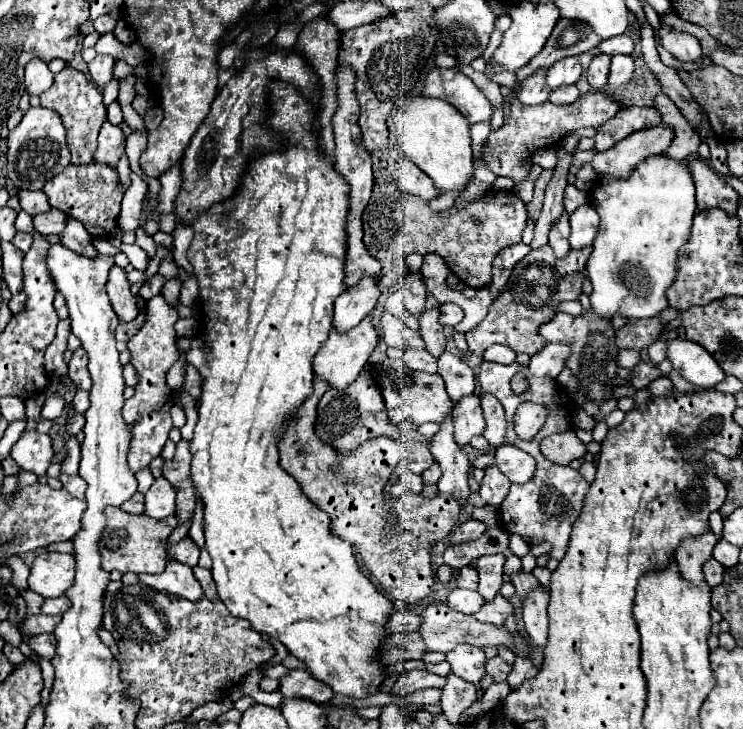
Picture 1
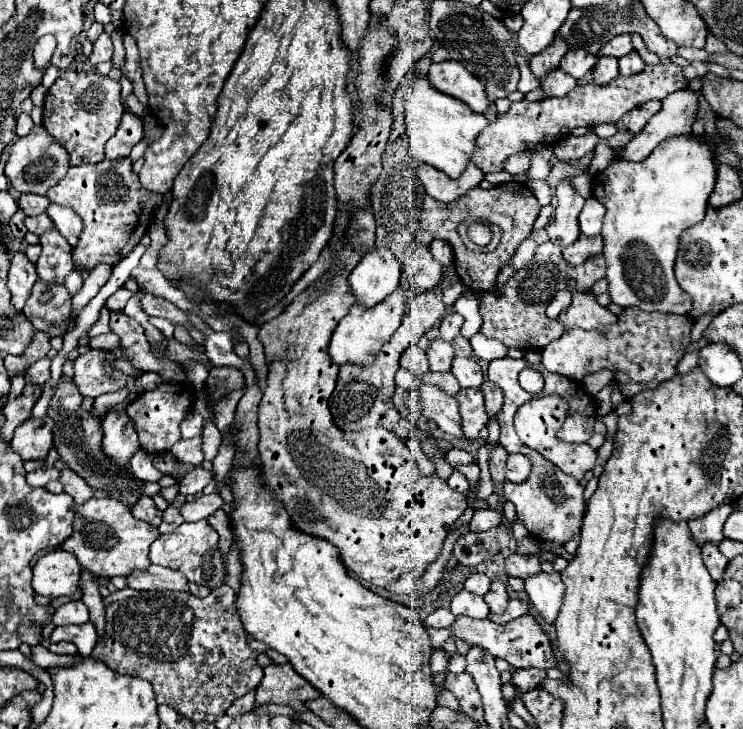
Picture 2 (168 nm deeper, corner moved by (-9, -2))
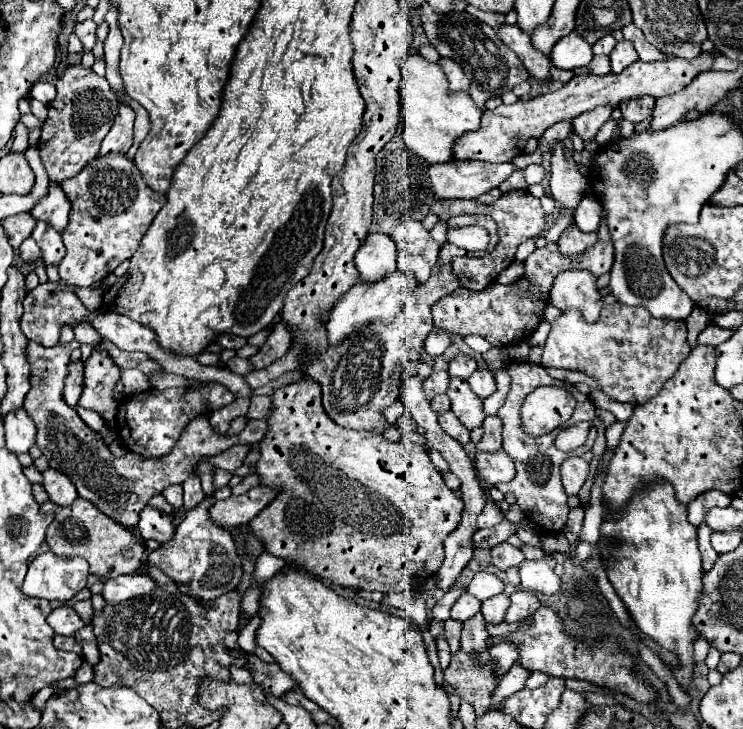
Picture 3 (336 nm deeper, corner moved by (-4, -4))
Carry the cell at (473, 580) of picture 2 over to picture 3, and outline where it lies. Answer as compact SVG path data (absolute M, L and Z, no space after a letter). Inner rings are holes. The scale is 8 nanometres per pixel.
M478 572L478 574L470 580L466 592L472 594L472 596L476 596L478 600L486 600L486 598L490 598L490 596L496 596L496 594L504 592L504 582L502 582L498 576L494 576L494 574Z

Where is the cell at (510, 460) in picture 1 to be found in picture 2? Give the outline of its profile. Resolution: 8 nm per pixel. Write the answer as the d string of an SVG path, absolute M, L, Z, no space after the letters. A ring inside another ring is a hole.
M509 454L505 478L511 482L523 482L531 474L531 462L523 454Z

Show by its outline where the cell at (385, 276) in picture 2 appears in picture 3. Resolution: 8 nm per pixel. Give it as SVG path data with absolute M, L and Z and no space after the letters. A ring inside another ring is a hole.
M382 232L368 234L360 252L356 252L356 268L366 284L388 278L396 272L396 242Z

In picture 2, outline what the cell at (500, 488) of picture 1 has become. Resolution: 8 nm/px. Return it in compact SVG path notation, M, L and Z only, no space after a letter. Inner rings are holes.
M501 444L491 448L489 452L491 452L491 456L489 456L489 470L491 470L493 482L495 484L503 484L505 482L505 460L507 460L509 452L505 452L505 448Z

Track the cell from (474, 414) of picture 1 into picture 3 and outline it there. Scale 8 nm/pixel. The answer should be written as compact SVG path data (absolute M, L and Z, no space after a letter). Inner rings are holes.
M450 378L448 386L448 398L452 402L452 412L458 416L458 420L468 428L474 430L482 426L484 412L482 412L482 400L470 390L466 380Z

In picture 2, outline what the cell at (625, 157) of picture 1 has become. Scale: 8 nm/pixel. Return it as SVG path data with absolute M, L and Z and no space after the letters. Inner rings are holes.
M683 88L661 100L661 110L645 124L641 134L637 134L623 150L621 158L641 162L651 154L651 150L673 134L689 134L699 110L699 98L693 90Z

